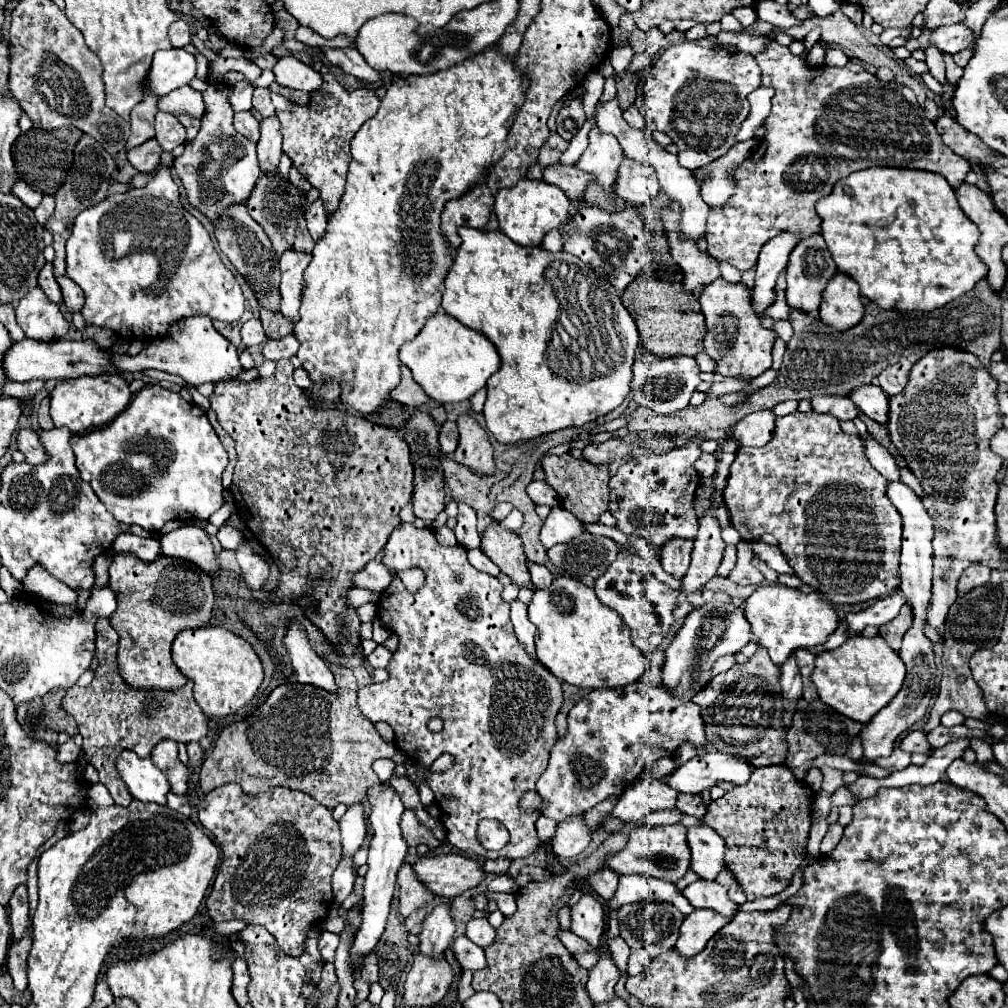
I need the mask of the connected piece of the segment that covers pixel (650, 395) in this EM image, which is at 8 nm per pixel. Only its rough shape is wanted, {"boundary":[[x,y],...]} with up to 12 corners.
{"boundary":[[641,349],[633,401],[657,415],[689,405],[701,383],[693,357]]}

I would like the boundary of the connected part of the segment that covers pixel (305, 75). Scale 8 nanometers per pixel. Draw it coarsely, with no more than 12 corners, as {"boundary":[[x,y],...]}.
{"boundary":[[281,57],[275,81],[287,89],[311,93],[321,75],[295,57]]}

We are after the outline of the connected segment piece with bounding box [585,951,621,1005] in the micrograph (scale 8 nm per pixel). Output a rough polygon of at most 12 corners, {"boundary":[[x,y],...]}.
{"boundary":[[609,951],[589,971],[593,1005],[611,1001],[619,969]]}

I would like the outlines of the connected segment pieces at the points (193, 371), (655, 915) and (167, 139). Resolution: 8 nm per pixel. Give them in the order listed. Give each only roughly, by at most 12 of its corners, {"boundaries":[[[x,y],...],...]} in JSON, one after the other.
{"boundaries":[[[207,315],[179,319],[135,356],[119,371],[159,369],[189,385],[243,367]],[[671,903],[619,907],[629,975],[675,947],[685,915]],[[171,113],[155,115],[155,139],[163,151],[185,141],[185,127]]]}

